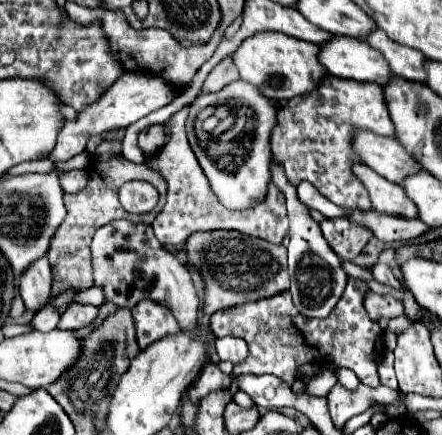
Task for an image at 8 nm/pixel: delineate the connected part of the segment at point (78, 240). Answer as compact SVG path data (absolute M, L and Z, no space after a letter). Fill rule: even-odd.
M123 156L117 158L109 158L109 160L89 160L85 172L89 172L89 182L87 186L77 192L77 194L65 194L65 208L67 208L67 216L65 220L59 224L59 228L55 230L51 242L49 242L49 250L47 250L47 258L49 264L53 268L53 286L51 286L51 298L61 296L67 290L87 290L93 286L93 264L91 264L91 240L97 228L125 218L133 224L151 224L157 216L157 212L161 212L161 208L165 206L165 196L167 196L167 184L165 178L161 178L159 172L147 168L145 164L135 164L129 162ZM129 180L145 180L149 184L153 184L159 192L159 204L155 206L153 212L149 214L129 214L121 208L117 192L119 188L129 182Z

